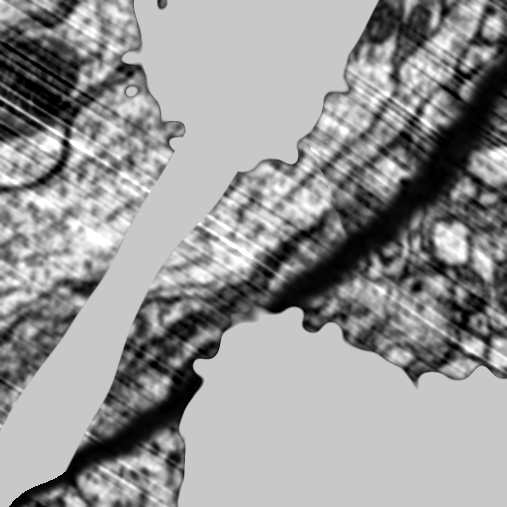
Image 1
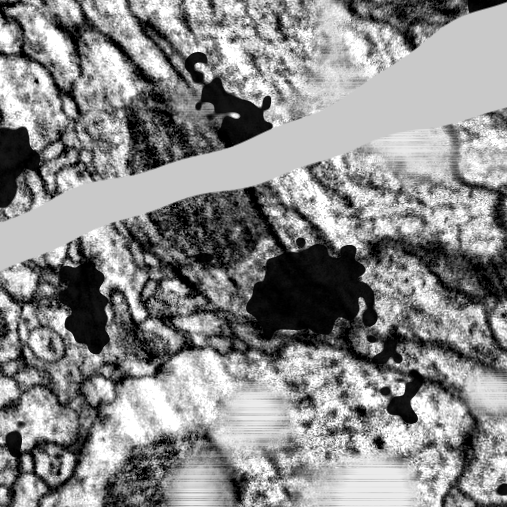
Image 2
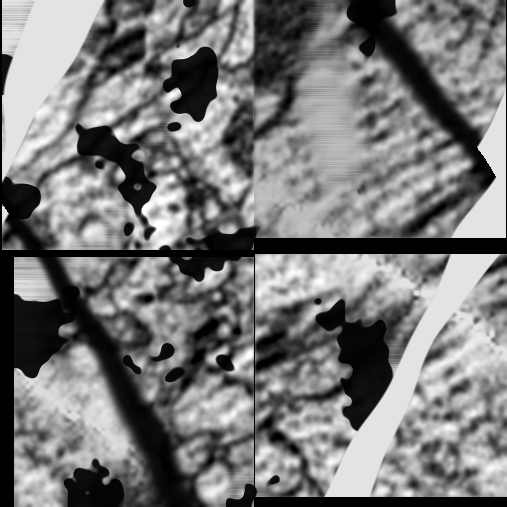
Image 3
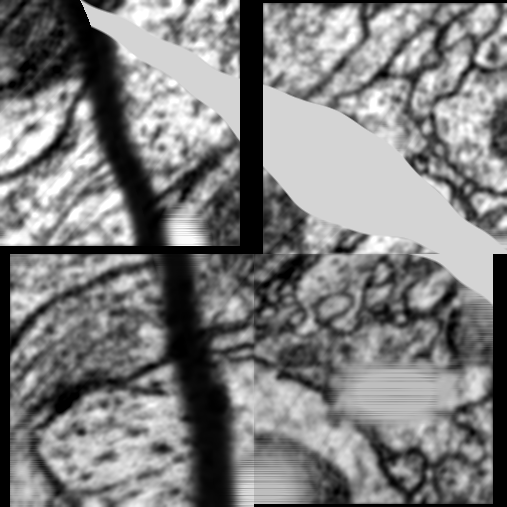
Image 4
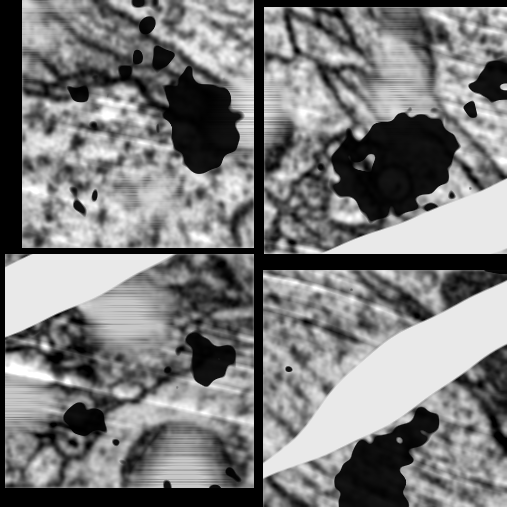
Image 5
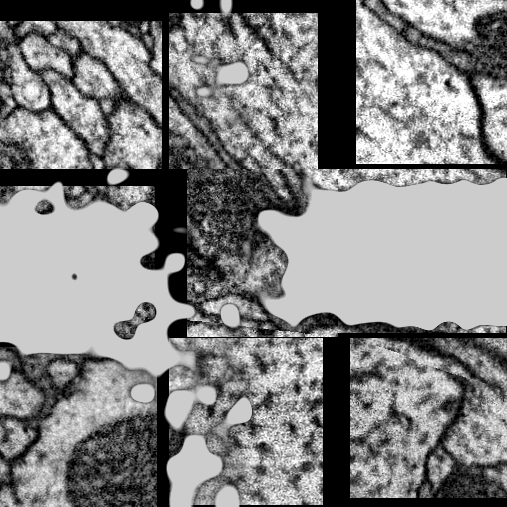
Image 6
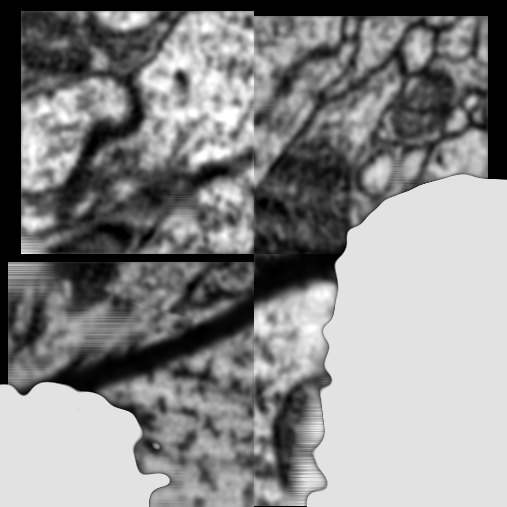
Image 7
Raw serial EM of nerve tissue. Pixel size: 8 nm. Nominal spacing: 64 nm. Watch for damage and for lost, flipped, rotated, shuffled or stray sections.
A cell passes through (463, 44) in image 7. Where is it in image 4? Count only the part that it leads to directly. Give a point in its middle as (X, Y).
(479, 23)

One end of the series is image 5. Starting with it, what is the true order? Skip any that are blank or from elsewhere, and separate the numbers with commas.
5, 3, 1, 4, 6, 2, 7

